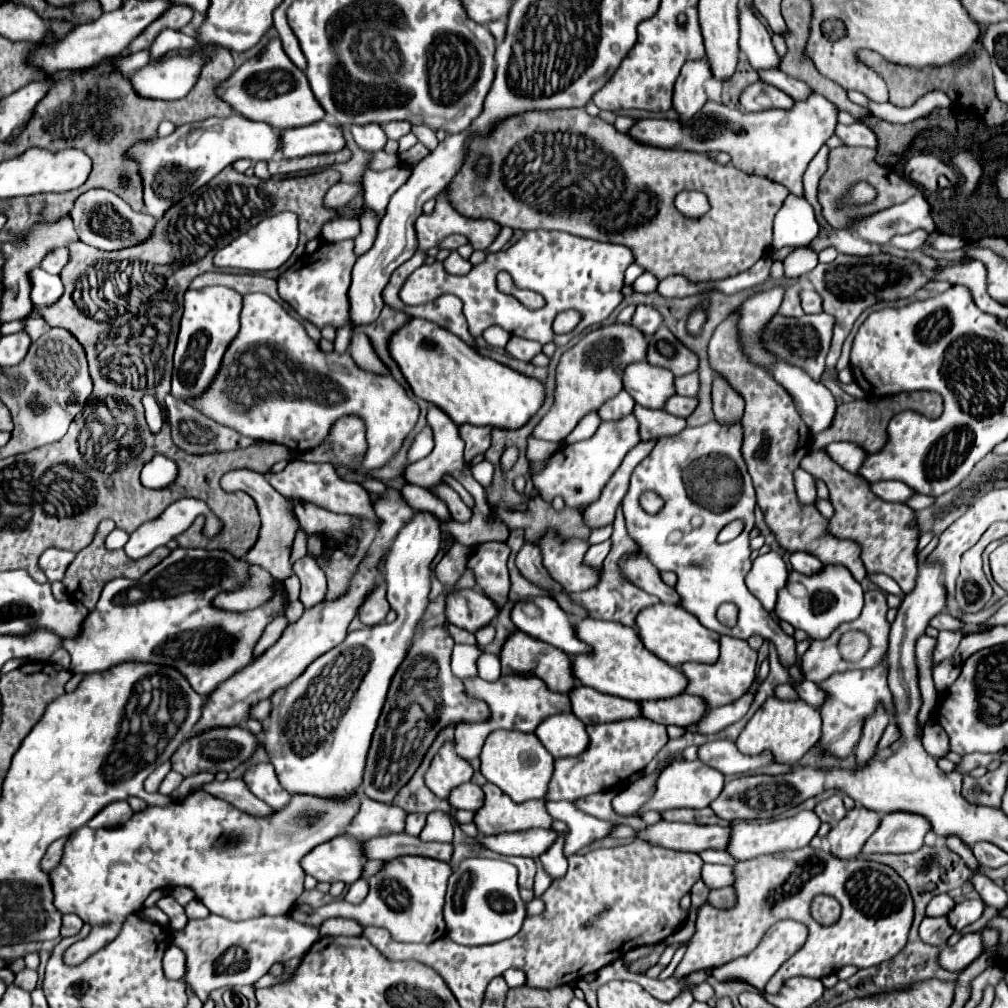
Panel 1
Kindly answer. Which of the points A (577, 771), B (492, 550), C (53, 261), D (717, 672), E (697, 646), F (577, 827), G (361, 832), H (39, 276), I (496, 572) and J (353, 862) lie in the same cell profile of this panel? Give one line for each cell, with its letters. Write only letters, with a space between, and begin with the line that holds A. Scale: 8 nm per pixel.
A
B I
C
D
E
F
G
H
J

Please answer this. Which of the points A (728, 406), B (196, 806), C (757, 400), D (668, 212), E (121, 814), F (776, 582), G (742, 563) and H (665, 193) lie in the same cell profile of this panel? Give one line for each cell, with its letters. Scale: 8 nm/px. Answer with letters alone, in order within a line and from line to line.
A
B
C
D H
E
F
G

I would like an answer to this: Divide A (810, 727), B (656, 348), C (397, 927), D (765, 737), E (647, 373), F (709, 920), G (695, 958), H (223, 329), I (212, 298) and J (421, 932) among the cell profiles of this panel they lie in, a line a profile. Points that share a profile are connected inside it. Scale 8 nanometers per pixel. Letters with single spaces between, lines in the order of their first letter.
A D
B
C J
E
F G
H I

